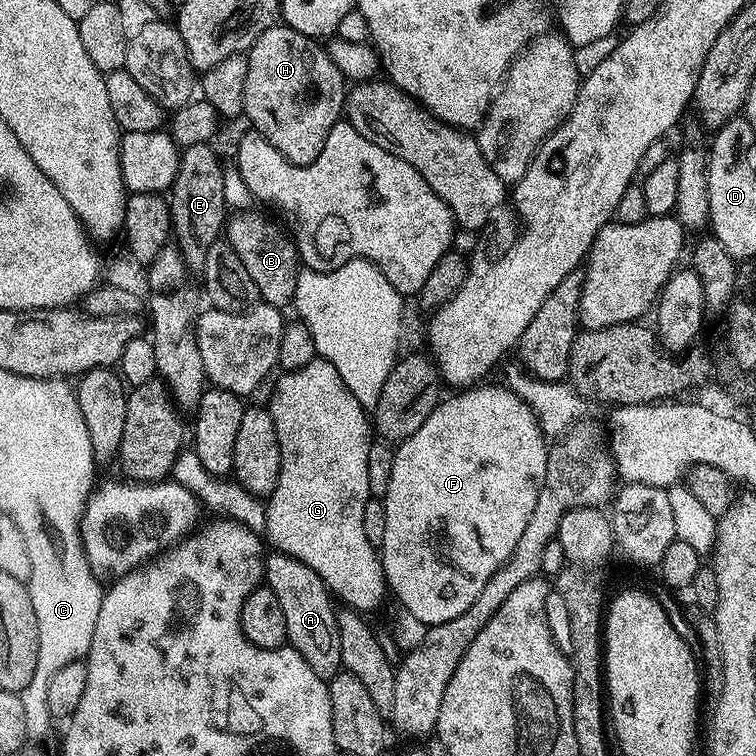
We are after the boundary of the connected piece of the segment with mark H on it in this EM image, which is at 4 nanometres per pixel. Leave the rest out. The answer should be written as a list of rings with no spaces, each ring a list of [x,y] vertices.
[[[287,26],[267,28],[248,49],[248,69],[246,70],[246,94],[244,95],[244,116],[251,127],[278,154],[282,154],[292,164],[309,164],[322,154],[326,134],[342,119],[346,108],[346,77],[340,73],[338,66],[330,58],[327,47],[313,37],[302,34]]]

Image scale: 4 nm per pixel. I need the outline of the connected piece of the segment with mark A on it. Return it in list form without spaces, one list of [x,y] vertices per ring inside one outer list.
[[[273,551],[264,561],[264,580],[266,587],[274,590],[274,594],[278,597],[278,603],[282,605],[282,614],[286,614],[287,643],[298,654],[302,654],[306,666],[310,666],[310,670],[314,670],[318,678],[326,682],[331,680],[337,672],[341,671],[342,650],[338,650],[338,634],[340,633],[340,627],[336,621],[338,608],[332,593],[328,591],[328,586],[322,582],[322,578],[318,578],[318,574],[314,574],[314,570],[310,570],[310,566],[306,566],[298,558],[278,551]]]

